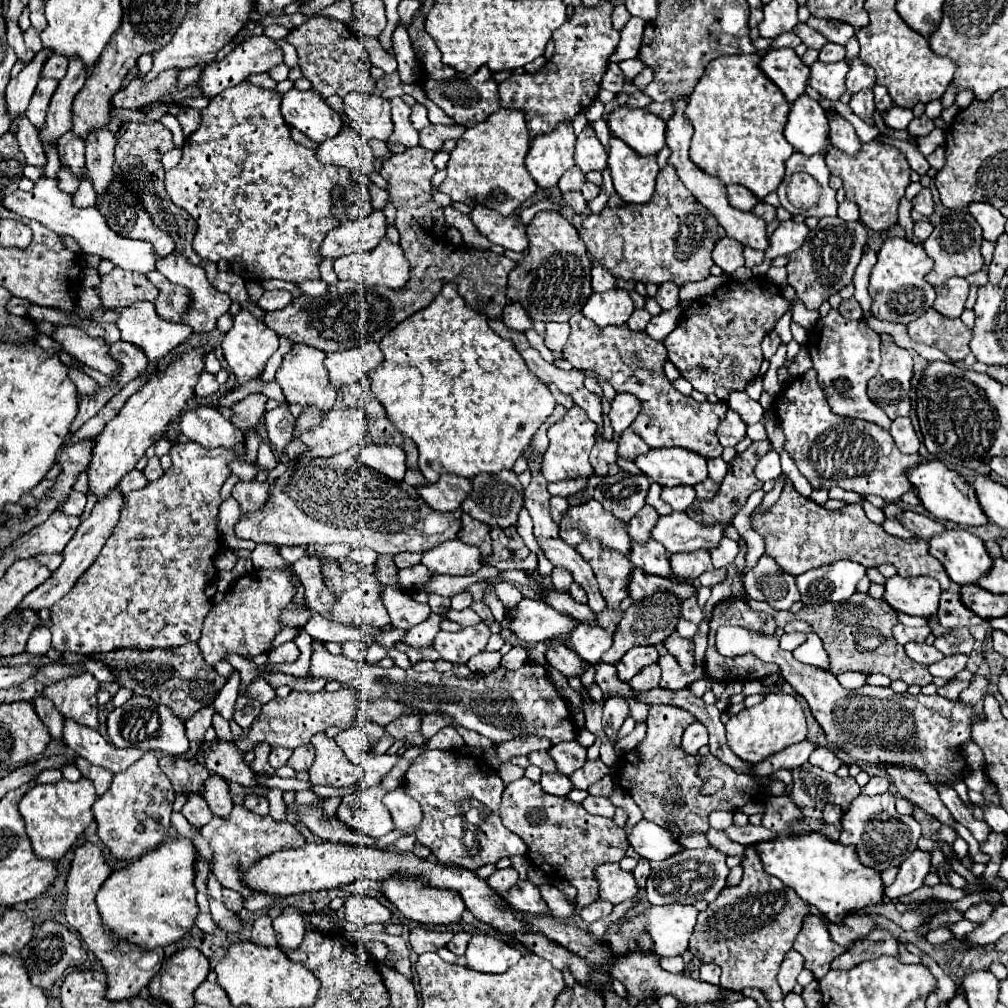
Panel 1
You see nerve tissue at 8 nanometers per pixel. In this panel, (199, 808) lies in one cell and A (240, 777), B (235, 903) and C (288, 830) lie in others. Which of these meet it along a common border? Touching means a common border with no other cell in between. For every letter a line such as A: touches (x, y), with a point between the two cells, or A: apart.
A: apart
B: apart
C: touches (205, 823)

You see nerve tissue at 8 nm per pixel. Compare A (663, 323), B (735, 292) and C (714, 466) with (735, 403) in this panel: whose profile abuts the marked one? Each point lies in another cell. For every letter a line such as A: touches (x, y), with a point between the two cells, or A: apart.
A: apart
B: touches (732, 392)
C: apart

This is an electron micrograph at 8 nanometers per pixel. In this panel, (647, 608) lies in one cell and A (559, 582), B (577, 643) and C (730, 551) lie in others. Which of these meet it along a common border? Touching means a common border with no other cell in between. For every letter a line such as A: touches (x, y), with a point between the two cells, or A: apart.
A: apart
B: touches (607, 649)
C: apart

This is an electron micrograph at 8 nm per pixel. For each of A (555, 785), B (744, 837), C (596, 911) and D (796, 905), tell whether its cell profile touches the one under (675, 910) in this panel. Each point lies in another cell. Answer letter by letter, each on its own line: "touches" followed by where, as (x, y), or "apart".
A: apart
B: apart
C: apart
D: touches (693, 930)

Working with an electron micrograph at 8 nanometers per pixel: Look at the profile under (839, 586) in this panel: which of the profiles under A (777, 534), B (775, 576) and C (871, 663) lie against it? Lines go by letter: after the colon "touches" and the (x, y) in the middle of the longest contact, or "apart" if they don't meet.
A: touches (831, 563)
B: touches (797, 588)
C: touches (831, 601)

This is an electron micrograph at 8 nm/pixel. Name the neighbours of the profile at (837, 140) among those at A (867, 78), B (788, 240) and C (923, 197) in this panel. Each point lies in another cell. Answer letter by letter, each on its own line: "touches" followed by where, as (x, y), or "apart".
A: apart
B: apart
C: apart

